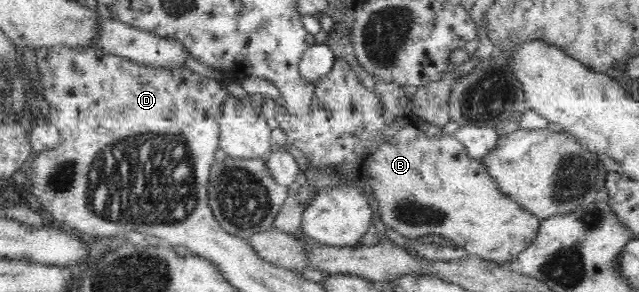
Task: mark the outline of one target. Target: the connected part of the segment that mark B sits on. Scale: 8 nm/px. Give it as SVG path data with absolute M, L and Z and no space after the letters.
M337 57L335 59L335 64L333 64L333 70L331 70L327 76L319 78L314 86L315 100L313 100L313 108L311 108L311 112L309 112L307 116L291 116L285 108L285 103L282 97L279 96L275 99L275 118L279 123L279 127L287 132L288 143L301 150L307 158L307 161L309 161L309 164L313 167L317 169L319 169L319 167L332 168L334 171L337 171L339 175L343 175L343 179L347 179L350 184L357 185L363 193L365 193L365 186L369 184L371 192L379 203L378 217L379 225L382 229L391 228L391 230L395 230L403 237L409 239L416 239L432 234L444 236L445 238L449 238L449 240L453 240L455 245L465 248L465 250L471 255L476 255L486 261L505 264L508 264L509 261L511 261L511 258L517 257L518 254L521 254L523 250L527 250L527 248L535 242L535 238L537 238L537 234L539 234L539 228L541 228L541 223L544 222L544 219L538 218L538 216L532 214L529 210L526 210L526 208L520 206L510 194L501 190L498 180L488 172L488 169L484 164L469 157L463 145L461 145L453 135L445 134L442 127L429 124L422 118L413 114L393 115L386 112L385 109L383 109L381 100L379 100L377 94L375 94L375 91L371 88L365 87L363 83L359 81L359 78L345 59L339 59Z

